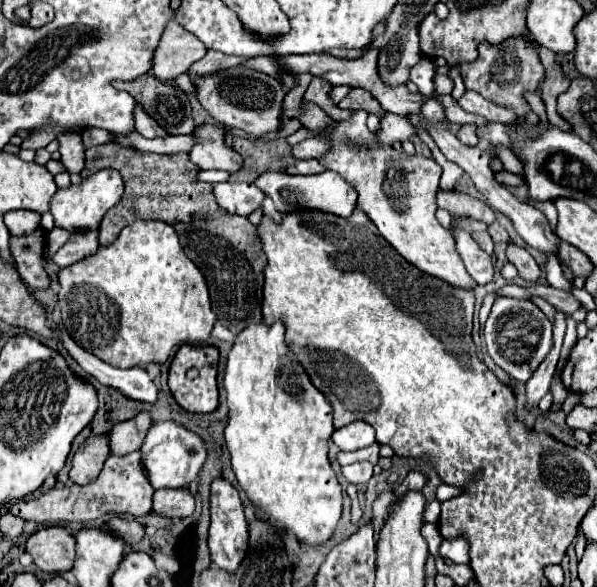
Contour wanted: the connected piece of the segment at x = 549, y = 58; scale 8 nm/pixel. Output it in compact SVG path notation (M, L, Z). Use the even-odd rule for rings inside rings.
M537 46L539 50L539 56L543 60L543 66L545 66L545 82L543 82L543 102L545 102L545 108L547 108L547 116L549 116L549 124L551 126L557 126L559 130L571 130L569 122L565 122L565 118L561 118L555 110L555 102L557 102L557 96L561 92L565 92L569 88L569 78L565 76L565 72L561 70L559 62L555 60L555 54L547 48L541 48Z

